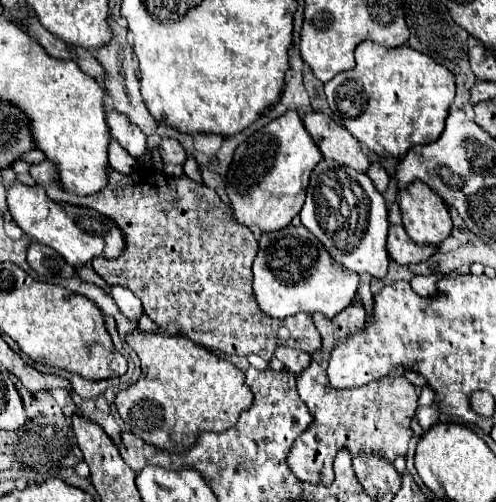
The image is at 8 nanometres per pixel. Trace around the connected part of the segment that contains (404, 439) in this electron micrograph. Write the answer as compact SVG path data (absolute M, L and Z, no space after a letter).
M351 303L343 309L337 317L327 319L323 315L312 315L315 327L321 333L321 347L311 355L311 365L297 375L297 391L303 403L309 407L311 415L315 417L311 429L295 441L291 453L287 455L291 471L307 483L331 483L333 459L339 449L349 449L353 455L365 453L379 453L387 461L395 461L395 457L403 457L407 453L409 439L413 431L409 427L411 417L417 409L417 393L415 387L405 377L383 377L371 381L371 387L355 387L355 389L331 389L327 377L327 365L331 351L339 339L361 335L365 329L365 313L361 303Z

